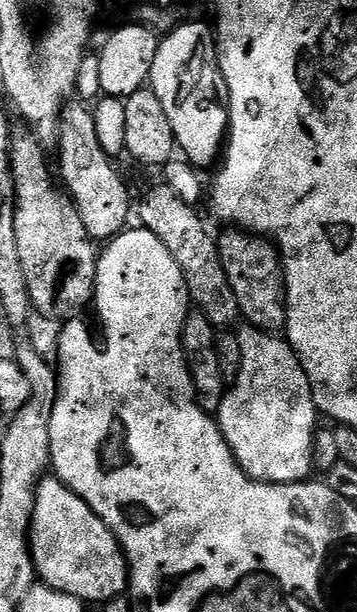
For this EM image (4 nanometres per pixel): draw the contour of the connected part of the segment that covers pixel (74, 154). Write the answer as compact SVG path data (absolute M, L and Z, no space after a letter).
M69 103L63 109L57 146L60 163L58 161L57 167L66 192L79 208L85 231L89 231L92 241L106 243L128 228L130 221L127 220L130 217L132 220L133 217L133 201L131 205L131 193L127 190L122 175L115 170L116 162L103 150L103 144L97 135L94 112L90 108L87 110L86 104L75 104Z

